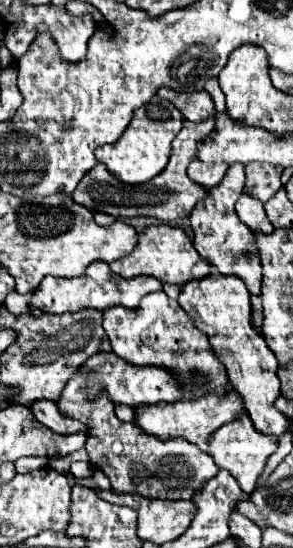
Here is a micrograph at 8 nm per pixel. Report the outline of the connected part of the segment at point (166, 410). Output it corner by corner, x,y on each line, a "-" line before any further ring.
235,390
225,392
221,398
217,394
207,394
197,400
177,400
177,402
159,402
151,406
139,406
135,408
135,424
145,430
147,434
153,434
157,438
185,438
193,444
197,444
203,452
209,448
209,436
221,428
227,422
233,422
245,414
243,398
235,394

